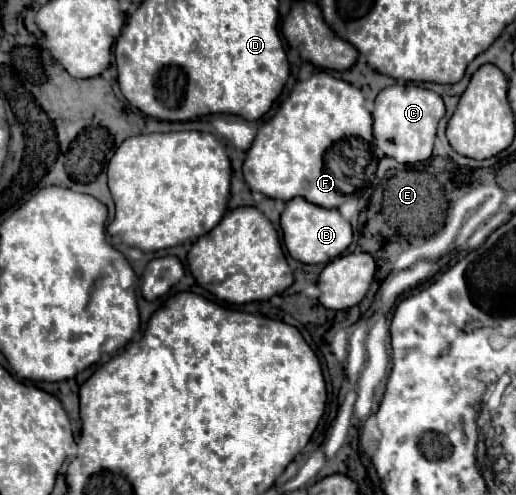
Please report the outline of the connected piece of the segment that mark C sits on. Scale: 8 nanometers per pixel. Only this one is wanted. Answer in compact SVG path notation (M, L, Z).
M397 83L383 89L375 99L373 111L373 137L375 147L397 163L419 163L427 161L433 153L433 141L437 123L445 115L443 99L423 87L411 83Z

